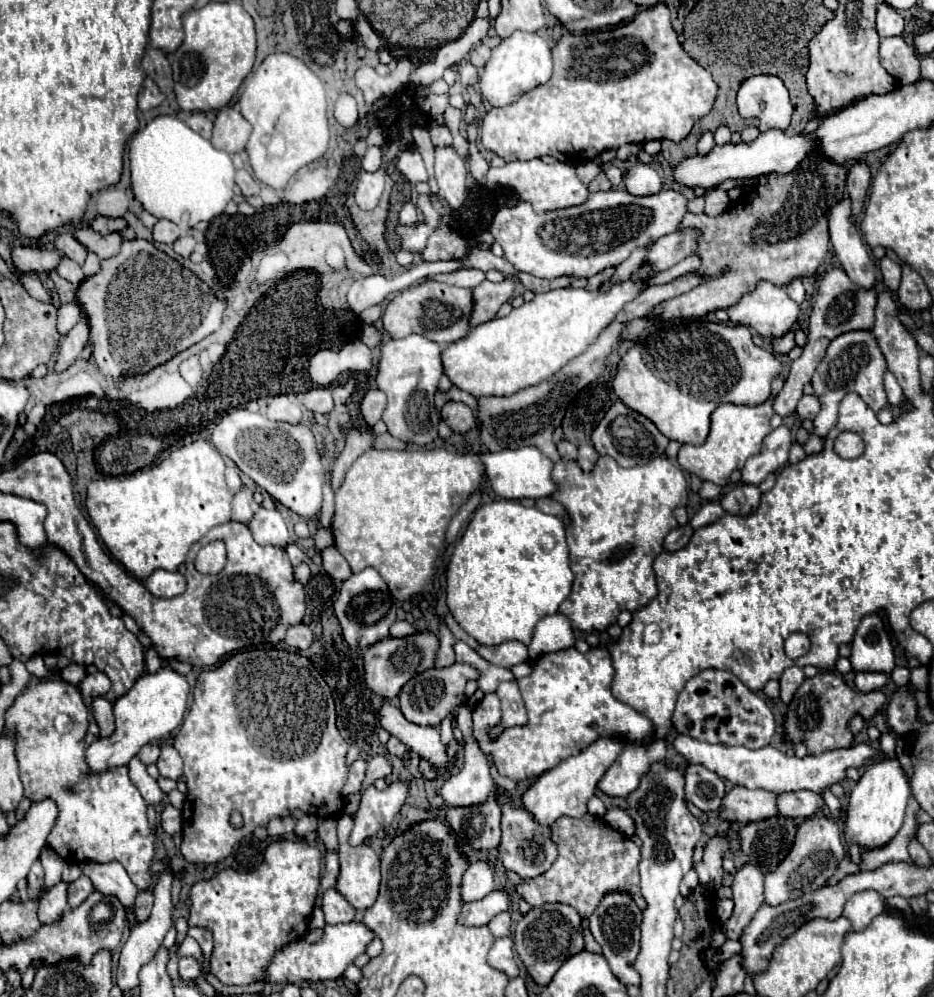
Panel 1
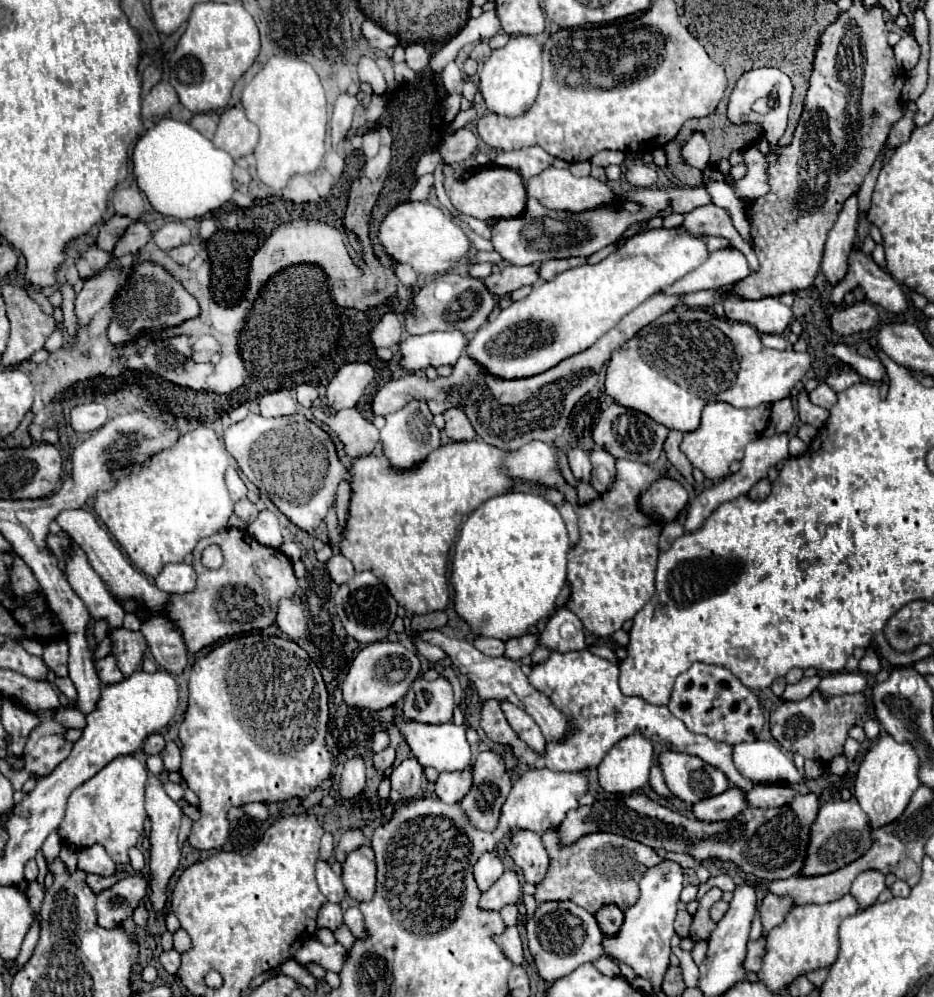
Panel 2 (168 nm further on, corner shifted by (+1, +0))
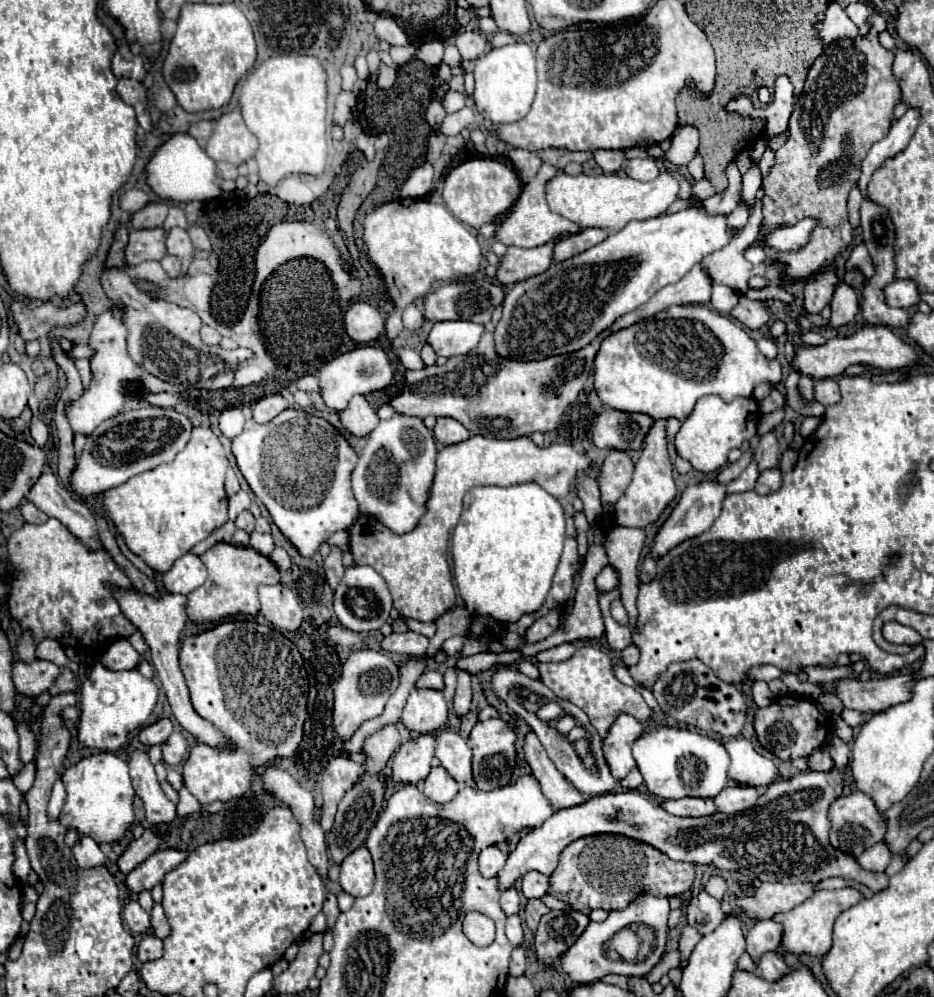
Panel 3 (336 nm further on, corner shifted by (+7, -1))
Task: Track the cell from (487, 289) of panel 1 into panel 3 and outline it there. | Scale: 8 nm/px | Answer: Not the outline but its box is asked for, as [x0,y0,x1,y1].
[494,242,554,286]

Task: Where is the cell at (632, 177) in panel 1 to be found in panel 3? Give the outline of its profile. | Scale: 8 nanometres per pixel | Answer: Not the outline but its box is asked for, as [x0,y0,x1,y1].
[626,158,658,182]

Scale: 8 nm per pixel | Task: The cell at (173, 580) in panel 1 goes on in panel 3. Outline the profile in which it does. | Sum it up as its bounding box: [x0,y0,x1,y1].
[162,554,206,594]

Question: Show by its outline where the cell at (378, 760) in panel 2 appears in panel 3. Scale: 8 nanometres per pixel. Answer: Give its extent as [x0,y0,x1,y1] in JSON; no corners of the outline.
[320,758,364,832]

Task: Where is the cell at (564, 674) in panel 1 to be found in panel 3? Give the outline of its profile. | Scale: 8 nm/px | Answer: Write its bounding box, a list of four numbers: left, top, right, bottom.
[536,646,652,740]

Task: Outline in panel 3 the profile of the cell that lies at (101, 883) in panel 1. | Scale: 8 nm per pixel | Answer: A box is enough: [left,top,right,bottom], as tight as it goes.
[72,836,106,868]

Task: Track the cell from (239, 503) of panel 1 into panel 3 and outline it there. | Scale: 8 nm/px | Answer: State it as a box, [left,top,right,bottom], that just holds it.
[236,510,254,532]

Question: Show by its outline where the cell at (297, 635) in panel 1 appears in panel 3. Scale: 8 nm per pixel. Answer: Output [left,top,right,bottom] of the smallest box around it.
[260,586,302,632]

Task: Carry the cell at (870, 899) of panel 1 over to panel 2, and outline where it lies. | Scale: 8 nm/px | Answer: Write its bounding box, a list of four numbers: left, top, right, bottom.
[850,869,886,907]

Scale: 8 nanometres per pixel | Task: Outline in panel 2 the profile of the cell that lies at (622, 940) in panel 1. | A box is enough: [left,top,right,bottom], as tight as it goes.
[596,905,624,935]

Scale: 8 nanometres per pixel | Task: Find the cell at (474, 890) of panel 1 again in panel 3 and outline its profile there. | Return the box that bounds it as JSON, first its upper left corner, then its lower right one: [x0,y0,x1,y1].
[478,846,506,878]

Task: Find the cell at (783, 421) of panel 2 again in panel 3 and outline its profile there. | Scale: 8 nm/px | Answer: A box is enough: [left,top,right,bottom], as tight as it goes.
[754,432,780,472]

